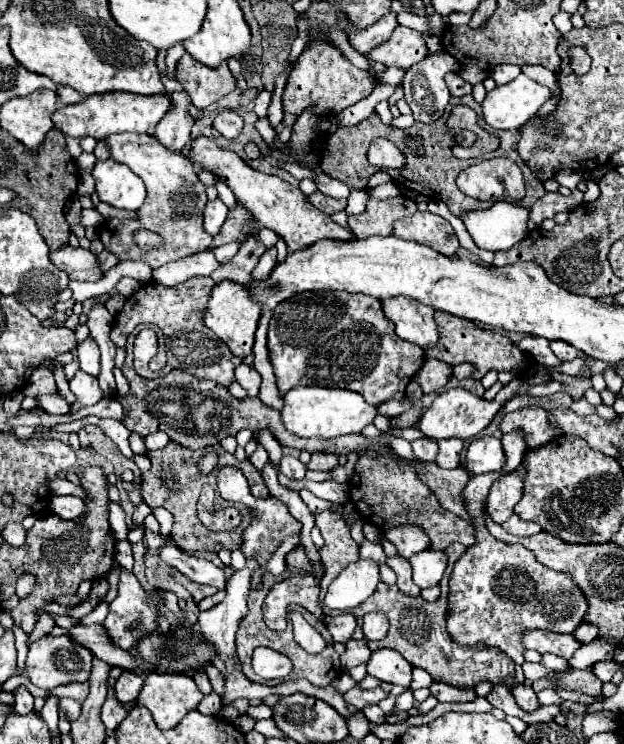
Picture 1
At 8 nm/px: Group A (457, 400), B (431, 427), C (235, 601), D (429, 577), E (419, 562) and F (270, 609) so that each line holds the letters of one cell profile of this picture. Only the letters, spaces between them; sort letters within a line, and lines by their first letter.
A B
C
D E
F

